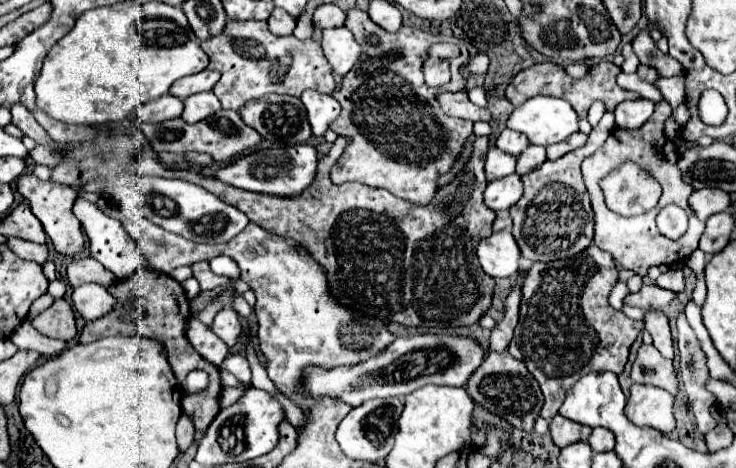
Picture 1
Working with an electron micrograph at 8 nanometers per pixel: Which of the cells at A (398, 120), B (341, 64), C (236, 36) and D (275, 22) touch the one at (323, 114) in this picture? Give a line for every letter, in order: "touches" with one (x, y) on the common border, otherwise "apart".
A: touches (339, 111)
B: apart
C: touches (316, 91)
D: apart

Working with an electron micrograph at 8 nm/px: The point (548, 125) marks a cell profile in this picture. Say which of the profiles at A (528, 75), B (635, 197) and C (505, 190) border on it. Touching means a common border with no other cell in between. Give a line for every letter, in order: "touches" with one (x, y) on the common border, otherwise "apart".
A: touches (553, 96)
B: apart
C: apart

